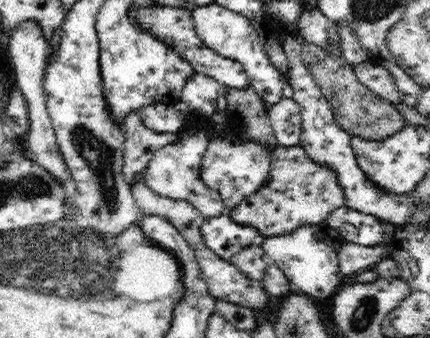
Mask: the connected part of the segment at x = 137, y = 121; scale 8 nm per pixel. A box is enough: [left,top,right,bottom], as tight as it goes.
[123,111,181,189]

